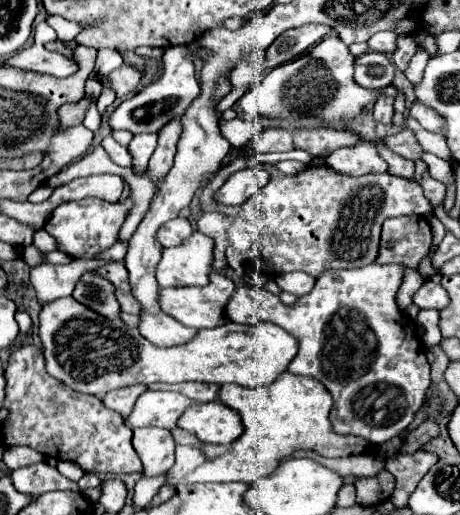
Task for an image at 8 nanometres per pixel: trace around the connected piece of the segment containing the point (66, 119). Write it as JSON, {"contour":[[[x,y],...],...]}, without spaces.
{"contour":[[[80,99],[76,103],[66,103],[58,109],[58,129],[66,129],[70,125],[80,125],[90,107],[90,99]]]}

